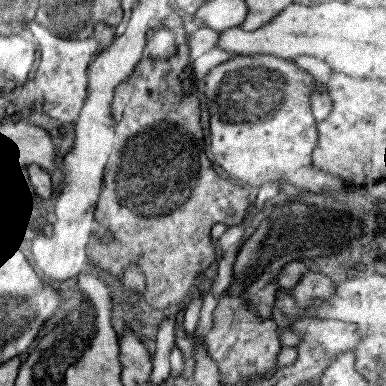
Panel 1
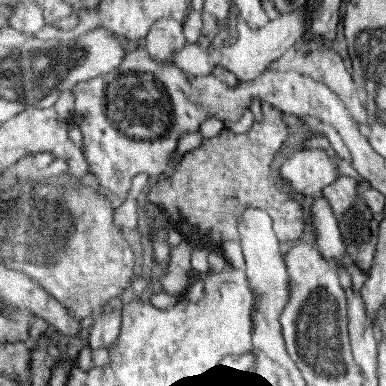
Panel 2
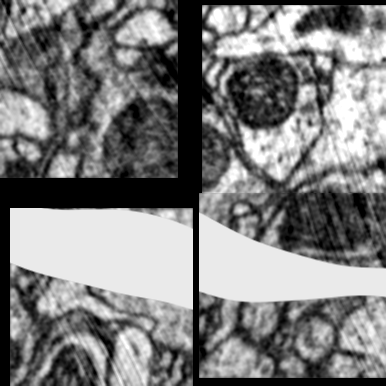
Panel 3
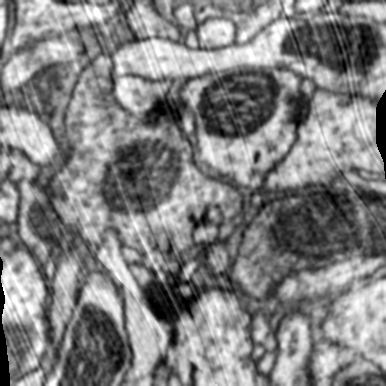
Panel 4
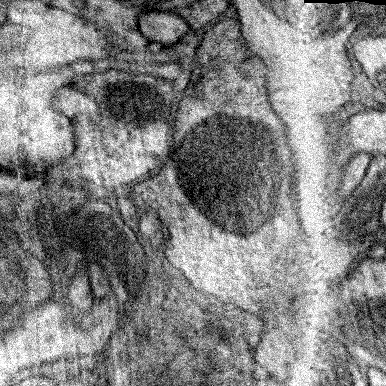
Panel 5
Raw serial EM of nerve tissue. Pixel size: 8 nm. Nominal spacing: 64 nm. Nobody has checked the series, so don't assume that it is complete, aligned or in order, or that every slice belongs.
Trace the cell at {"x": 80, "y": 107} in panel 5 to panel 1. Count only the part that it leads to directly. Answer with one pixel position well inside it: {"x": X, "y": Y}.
{"x": 320, "y": 100}

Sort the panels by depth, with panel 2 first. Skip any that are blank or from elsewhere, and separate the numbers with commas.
2, 4, 3, 1, 5

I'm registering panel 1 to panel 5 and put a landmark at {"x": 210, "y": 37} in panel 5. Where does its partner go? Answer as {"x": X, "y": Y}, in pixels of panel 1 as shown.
{"x": 177, "y": 23}

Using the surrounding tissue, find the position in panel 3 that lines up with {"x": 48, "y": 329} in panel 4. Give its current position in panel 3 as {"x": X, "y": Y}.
{"x": 23, "y": 355}

